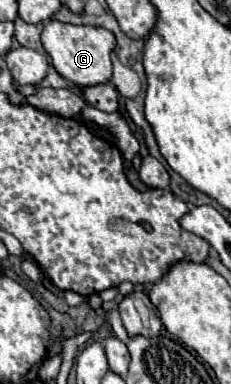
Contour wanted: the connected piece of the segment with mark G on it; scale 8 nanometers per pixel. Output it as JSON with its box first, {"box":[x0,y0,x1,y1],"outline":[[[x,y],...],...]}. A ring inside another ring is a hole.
{"box":[41,21,115,87],"outline":[[[49,21],[41,33],[41,43],[45,51],[51,57],[53,67],[57,73],[73,83],[75,87],[91,87],[91,85],[103,85],[109,83],[113,63],[111,53],[115,51],[115,35],[103,27],[79,27],[79,25],[67,25],[59,21]]]}

